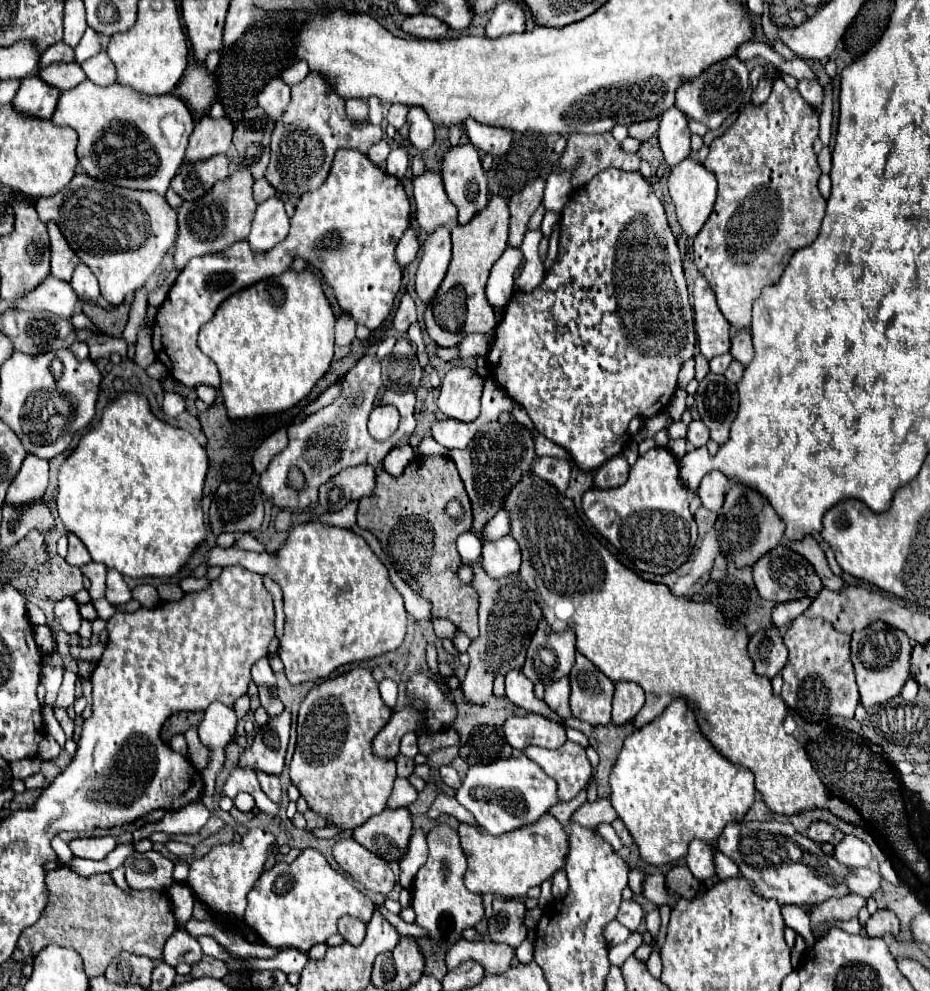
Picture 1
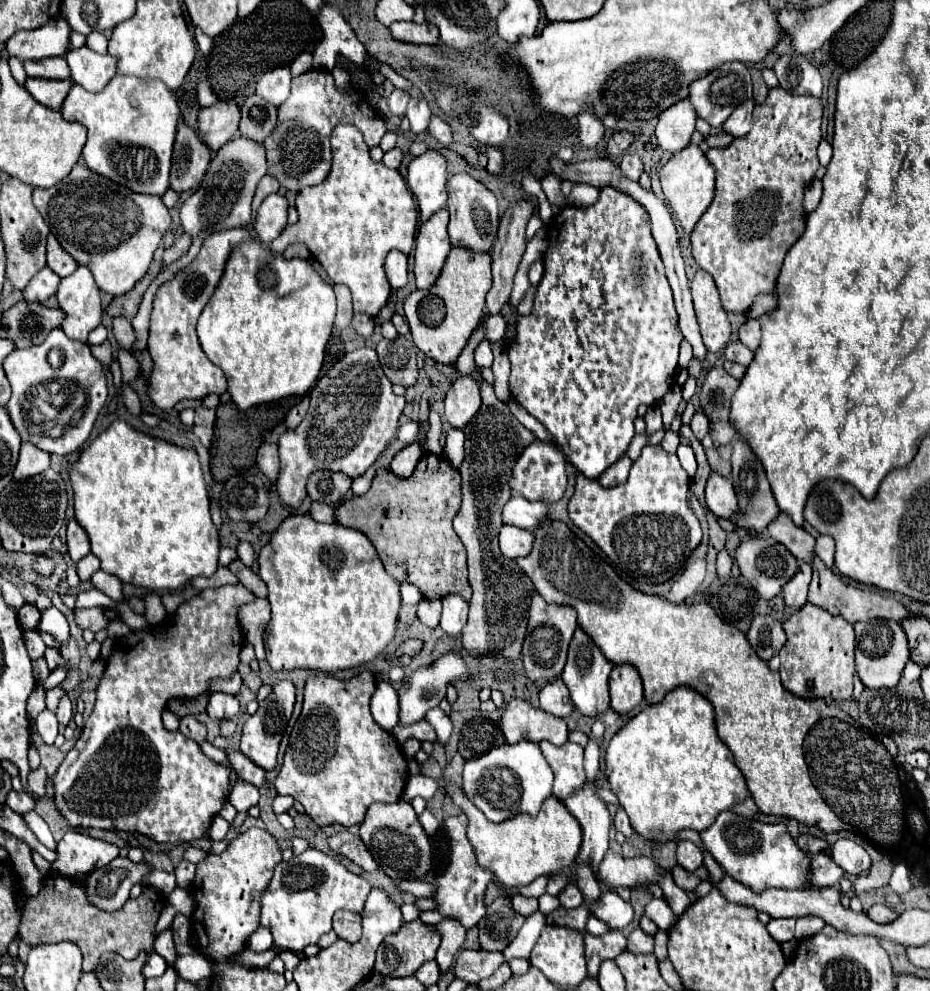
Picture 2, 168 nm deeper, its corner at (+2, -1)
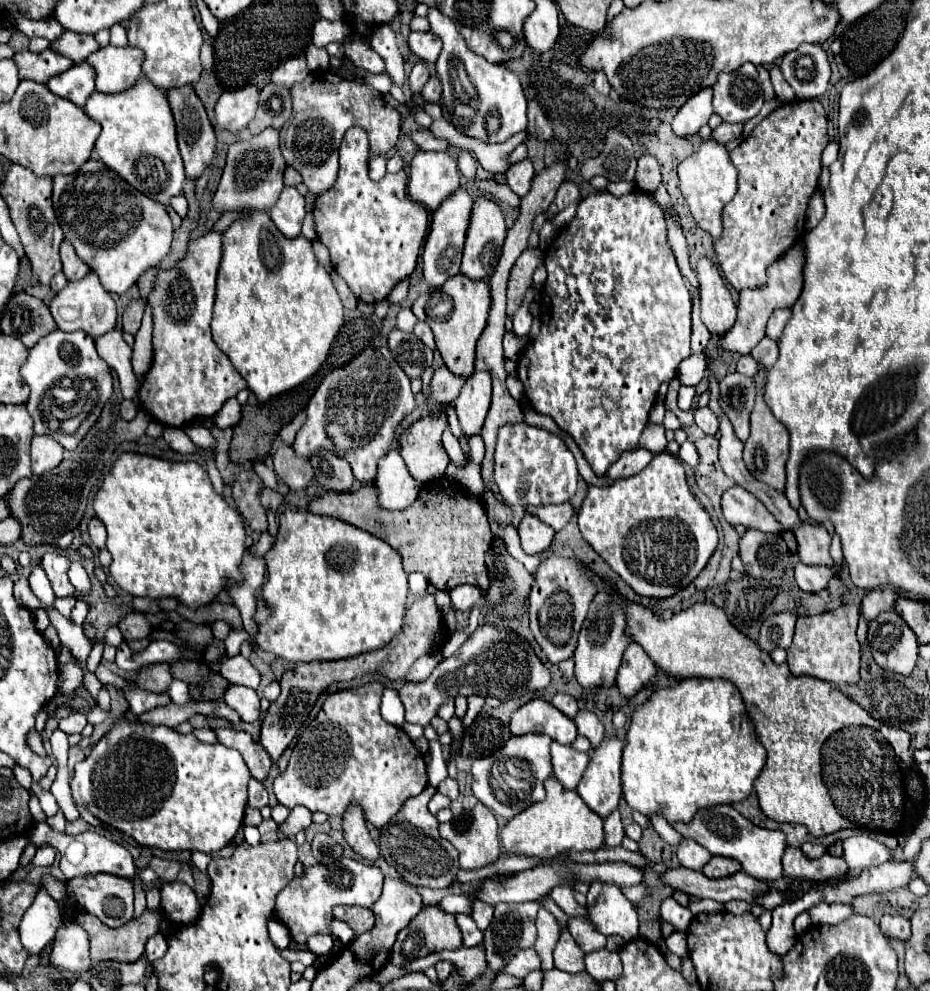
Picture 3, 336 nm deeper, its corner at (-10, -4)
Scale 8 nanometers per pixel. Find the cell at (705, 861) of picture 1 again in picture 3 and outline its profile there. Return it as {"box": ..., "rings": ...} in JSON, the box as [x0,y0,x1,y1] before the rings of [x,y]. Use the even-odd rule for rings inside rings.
{"box":[677,838,711,870],"rings":[[[683,838],[677,846],[677,858],[679,858],[679,864],[683,868],[701,870],[711,860],[711,854],[709,854],[709,850],[699,846],[695,840]]]}

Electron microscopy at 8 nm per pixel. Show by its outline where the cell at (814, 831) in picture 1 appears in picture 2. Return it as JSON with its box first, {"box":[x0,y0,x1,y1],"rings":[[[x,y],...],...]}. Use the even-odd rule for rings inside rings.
{"box":[797,835,829,853],"rings":[[[801,835],[801,837],[797,837],[797,843],[807,853],[819,853],[819,851],[829,847],[829,843],[825,839],[819,839],[819,837],[813,837],[813,835]]]}

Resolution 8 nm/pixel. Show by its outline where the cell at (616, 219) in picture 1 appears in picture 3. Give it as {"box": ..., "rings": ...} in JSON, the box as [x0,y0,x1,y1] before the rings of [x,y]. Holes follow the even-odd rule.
{"box":[517,190,691,476],"rings":[[[599,190],[599,192],[585,196],[579,204],[575,218],[567,226],[561,228],[557,240],[545,250],[543,264],[547,268],[547,280],[541,290],[541,332],[531,342],[531,346],[521,354],[521,358],[517,362],[517,376],[523,382],[525,396],[533,404],[533,408],[539,410],[541,414],[551,416],[557,422],[557,426],[575,440],[575,444],[583,452],[583,456],[589,462],[589,466],[593,468],[593,472],[597,476],[601,476],[623,452],[637,448],[639,436],[649,422],[649,410],[653,408],[653,404],[657,400],[659,386],[663,382],[669,382],[675,376],[679,362],[691,354],[691,350],[689,350],[691,294],[689,294],[685,278],[681,276],[681,272],[677,268],[677,262],[675,262],[675,256],[671,254],[671,248],[667,246],[665,216],[653,198],[645,192],[639,192],[639,190],[625,194],[625,196],[619,196],[619,198],[609,194],[607,190]]]}

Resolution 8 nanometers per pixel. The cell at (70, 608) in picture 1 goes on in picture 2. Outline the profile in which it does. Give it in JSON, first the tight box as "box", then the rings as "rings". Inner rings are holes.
{"box":[73,607,107,633],"rings":[[[95,607],[95,609],[75,609],[73,617],[75,617],[77,627],[89,629],[93,633],[107,627],[107,617],[103,615],[103,609],[99,609],[99,607]]]}

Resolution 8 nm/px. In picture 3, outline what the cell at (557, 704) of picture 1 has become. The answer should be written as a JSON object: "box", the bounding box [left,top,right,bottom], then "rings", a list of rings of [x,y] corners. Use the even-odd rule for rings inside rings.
{"box":[551,692,579,718],"rings":[[[557,692],[551,702],[553,702],[555,708],[559,708],[559,710],[561,710],[565,716],[569,716],[569,718],[575,718],[575,714],[577,714],[577,710],[579,710],[577,700],[575,700],[573,696],[569,696],[569,694],[563,694],[563,692]]]}

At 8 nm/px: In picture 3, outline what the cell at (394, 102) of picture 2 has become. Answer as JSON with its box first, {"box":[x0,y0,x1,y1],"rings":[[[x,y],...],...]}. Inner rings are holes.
{"box":[409,62,429,94],"rings":[[[423,62],[415,64],[413,70],[411,70],[411,76],[409,76],[409,86],[411,86],[413,94],[419,94],[427,80],[429,80],[429,70],[425,68],[425,64]]]}

